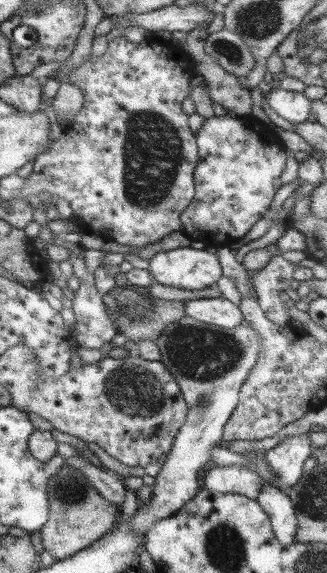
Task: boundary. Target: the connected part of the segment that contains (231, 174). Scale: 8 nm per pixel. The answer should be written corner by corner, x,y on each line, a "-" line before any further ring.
209,117
203,126
197,131
199,151
202,151
202,159
194,170
194,182
197,184
197,193
194,201
181,215
182,229
190,239
197,241
213,241
218,237
220,244
217,247
227,245
229,239
241,239
247,232
268,213
273,195
282,183
285,161
288,154
285,149
273,149
267,143
271,143
273,133
267,135
267,126
253,117

